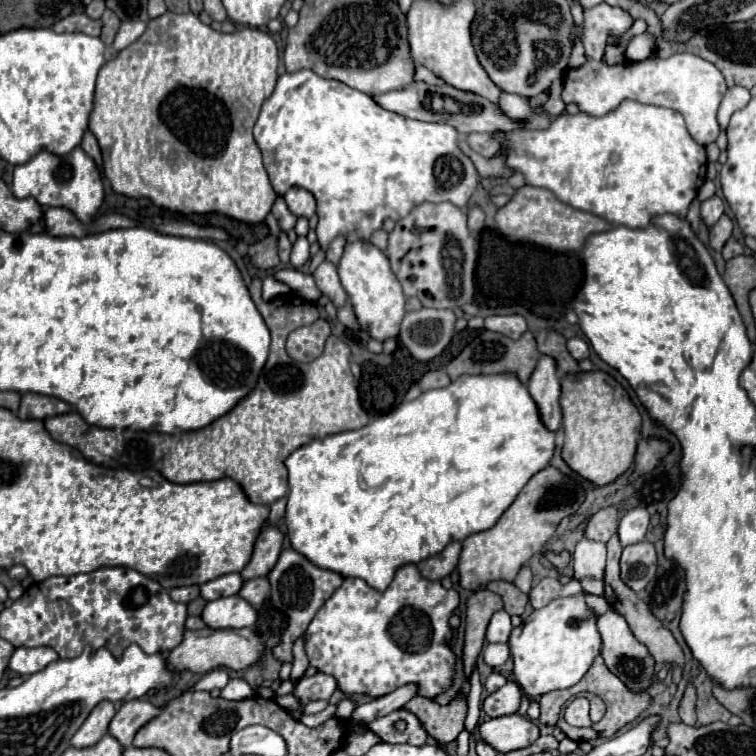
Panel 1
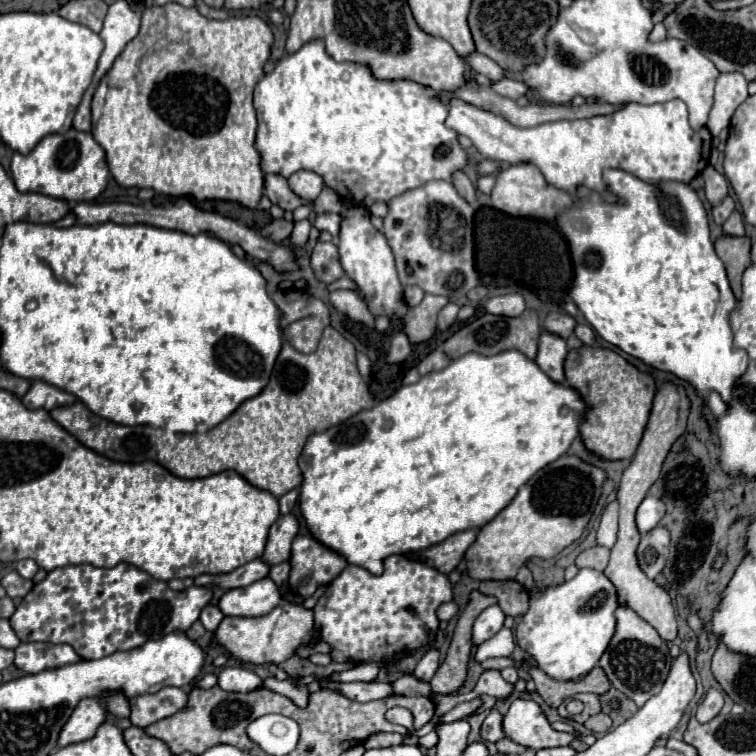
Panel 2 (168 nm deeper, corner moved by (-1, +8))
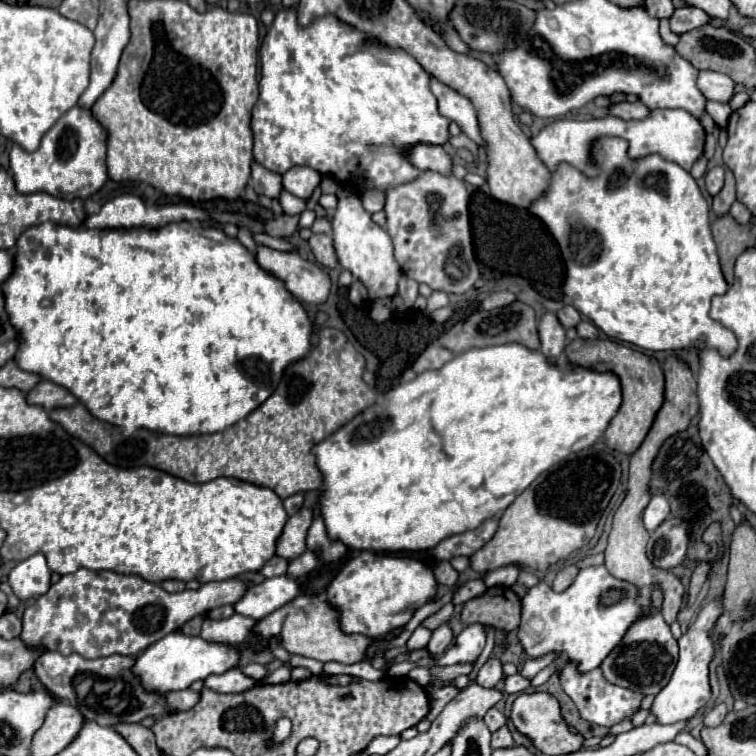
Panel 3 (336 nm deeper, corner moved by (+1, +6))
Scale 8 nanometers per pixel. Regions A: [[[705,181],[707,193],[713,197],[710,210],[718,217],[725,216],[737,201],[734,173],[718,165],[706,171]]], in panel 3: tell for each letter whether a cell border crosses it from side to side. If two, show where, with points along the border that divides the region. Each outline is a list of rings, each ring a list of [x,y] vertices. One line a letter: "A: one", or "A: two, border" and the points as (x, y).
A: two, border (725, 169), (723, 185), (712, 196)

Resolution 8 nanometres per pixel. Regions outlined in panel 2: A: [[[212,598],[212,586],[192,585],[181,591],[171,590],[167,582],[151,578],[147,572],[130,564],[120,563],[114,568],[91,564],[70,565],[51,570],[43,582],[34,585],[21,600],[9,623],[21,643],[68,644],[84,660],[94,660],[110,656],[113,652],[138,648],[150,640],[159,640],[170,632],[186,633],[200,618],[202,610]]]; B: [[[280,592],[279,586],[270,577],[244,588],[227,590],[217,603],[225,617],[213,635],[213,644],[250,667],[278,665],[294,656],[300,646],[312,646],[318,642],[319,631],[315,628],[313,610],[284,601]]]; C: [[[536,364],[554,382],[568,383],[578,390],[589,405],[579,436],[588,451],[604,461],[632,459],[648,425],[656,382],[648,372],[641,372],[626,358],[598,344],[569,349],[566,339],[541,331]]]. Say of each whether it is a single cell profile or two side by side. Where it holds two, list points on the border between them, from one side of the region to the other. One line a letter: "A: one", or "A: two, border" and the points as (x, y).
A: one
B: two, border (283, 600), (262, 615), (225, 616)
C: two, border (569, 349), (566, 352), (563, 364), (565, 382)

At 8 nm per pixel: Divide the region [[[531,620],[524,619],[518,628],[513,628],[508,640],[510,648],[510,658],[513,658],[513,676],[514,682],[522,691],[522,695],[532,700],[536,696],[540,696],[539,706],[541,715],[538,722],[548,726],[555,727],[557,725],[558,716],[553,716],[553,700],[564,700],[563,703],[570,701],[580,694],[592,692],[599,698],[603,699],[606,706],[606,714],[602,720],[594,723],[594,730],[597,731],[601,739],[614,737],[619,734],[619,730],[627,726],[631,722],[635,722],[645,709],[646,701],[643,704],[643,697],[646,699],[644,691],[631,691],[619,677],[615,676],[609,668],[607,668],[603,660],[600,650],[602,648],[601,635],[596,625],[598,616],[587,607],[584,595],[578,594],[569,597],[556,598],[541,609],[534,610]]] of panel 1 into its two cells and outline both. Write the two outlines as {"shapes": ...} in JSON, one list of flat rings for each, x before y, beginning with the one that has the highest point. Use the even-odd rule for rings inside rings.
{"shapes":[[[582,594,556,598,533,614,531,620,525,618,518,628,512,629,508,640,510,658,515,666,512,670,514,682,530,700,578,684,602,648,596,625,598,616,587,607]],[[599,653,593,659,593,664,591,664,589,670,583,675,582,680,580,680,578,684,575,684,572,688,554,690,554,692,549,692,548,694,543,694,543,696,541,696,538,703,541,709,541,715,539,715,538,722,555,727,555,725,557,725,558,716,557,714,553,716,553,700,564,700,563,703,566,703,570,701,571,698,586,692,592,692,596,696,599,696,599,698,603,699,606,706,606,714,603,716,603,719,594,723,594,730,597,731,601,739,610,739,610,737,619,734,618,732,620,729,623,729,623,727,640,718,639,716,646,706,646,701,643,704,643,697,646,699,645,692,631,691,631,688,628,688,619,677,615,676,615,674,607,668,602,655]]]}

